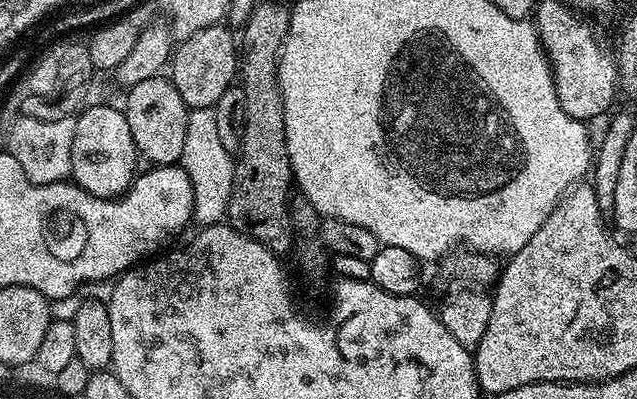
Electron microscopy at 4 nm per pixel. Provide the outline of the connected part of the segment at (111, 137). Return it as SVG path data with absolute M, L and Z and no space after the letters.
M103 103L91 106L84 106L75 115L70 178L81 189L93 193L93 197L117 199L129 190L137 178L133 133L129 133L129 121L120 108L118 111Z

